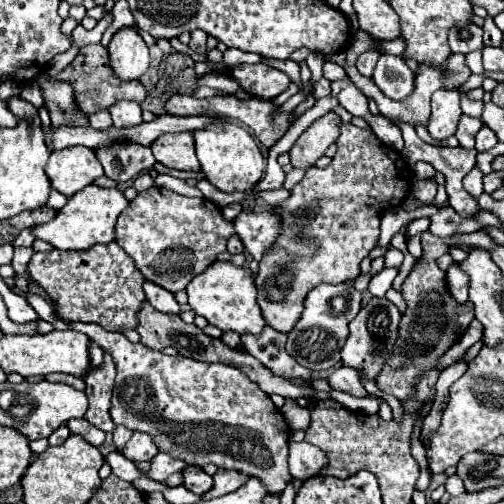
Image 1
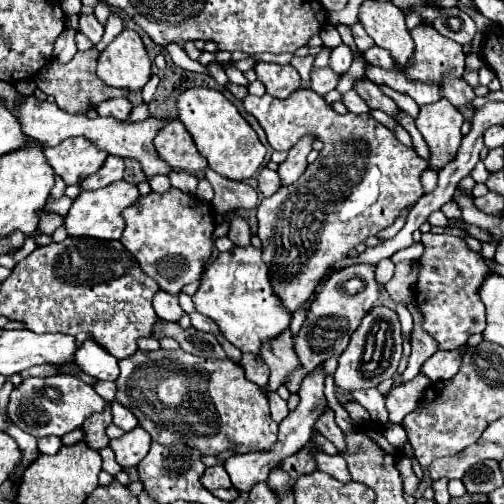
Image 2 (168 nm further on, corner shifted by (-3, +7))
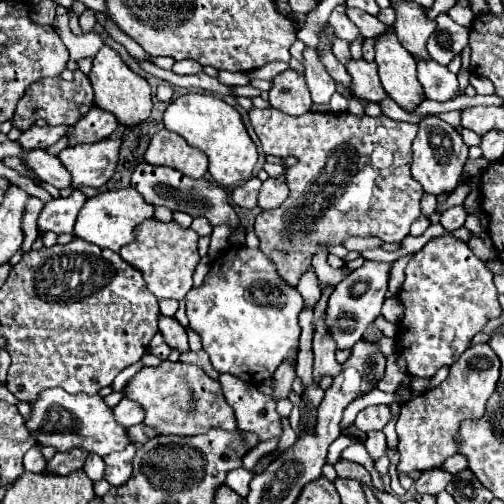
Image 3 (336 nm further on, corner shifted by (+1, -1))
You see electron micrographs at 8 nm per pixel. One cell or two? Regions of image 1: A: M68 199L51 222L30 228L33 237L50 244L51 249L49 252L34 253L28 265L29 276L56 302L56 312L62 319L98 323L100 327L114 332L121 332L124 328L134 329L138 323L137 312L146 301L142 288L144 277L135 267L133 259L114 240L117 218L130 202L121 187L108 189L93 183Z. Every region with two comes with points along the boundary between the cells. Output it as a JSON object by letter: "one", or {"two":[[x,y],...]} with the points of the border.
{"A":{"two":[[113,240],[80,249],[51,248]]}}

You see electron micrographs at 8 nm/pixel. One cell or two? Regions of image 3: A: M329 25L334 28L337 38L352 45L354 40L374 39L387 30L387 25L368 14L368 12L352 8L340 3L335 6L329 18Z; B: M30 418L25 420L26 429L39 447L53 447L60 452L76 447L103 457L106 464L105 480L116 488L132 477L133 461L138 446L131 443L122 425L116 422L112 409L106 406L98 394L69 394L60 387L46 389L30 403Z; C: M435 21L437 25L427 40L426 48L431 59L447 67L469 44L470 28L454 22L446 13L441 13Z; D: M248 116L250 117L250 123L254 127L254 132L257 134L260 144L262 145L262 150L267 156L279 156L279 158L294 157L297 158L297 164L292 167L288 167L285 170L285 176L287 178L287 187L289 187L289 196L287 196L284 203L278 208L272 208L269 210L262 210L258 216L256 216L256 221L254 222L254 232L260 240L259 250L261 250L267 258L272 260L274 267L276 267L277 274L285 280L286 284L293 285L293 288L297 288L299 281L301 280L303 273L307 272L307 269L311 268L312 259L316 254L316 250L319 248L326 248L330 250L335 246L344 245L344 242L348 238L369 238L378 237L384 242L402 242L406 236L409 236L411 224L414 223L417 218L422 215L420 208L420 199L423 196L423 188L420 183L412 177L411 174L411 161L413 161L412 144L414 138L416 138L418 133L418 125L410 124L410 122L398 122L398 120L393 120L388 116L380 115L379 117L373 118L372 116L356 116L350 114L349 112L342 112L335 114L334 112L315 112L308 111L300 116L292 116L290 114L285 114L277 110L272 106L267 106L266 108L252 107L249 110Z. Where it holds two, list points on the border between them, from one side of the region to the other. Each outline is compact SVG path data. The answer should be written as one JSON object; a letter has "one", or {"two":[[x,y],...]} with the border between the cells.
{"A":{"two":[[345,6],[344,15],[358,29],[362,37]]},"B":{"two":[[130,443],[120,450],[112,451],[102,456]]},"C":"one","D":"one"}

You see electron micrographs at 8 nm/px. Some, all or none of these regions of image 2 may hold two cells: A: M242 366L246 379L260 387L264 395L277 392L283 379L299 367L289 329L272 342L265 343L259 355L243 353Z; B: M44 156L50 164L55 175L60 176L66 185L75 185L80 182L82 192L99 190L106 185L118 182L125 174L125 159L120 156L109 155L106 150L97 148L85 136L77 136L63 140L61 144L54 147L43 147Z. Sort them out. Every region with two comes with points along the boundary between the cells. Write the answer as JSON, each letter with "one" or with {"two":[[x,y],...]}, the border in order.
{"A":{"two":[[260,354],[269,371],[266,385],[260,387]]},"B":{"two":[[108,154],[102,165],[80,182]]}}

